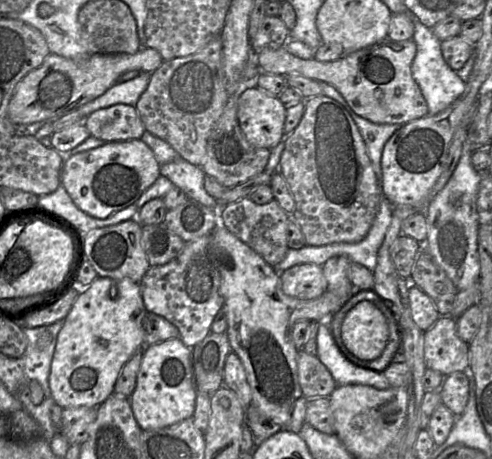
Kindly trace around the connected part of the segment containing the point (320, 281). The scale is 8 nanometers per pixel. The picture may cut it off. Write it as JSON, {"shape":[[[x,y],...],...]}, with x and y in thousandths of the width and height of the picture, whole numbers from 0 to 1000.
{"shape":[[[642,575],[593,580],[571,593],[567,603],[577,641],[602,651],[642,651],[665,634],[654,580]]]}

